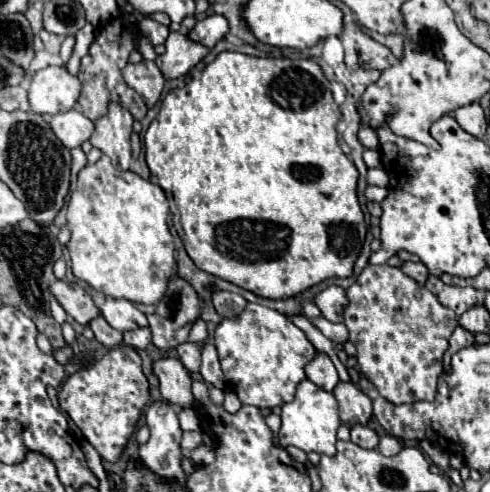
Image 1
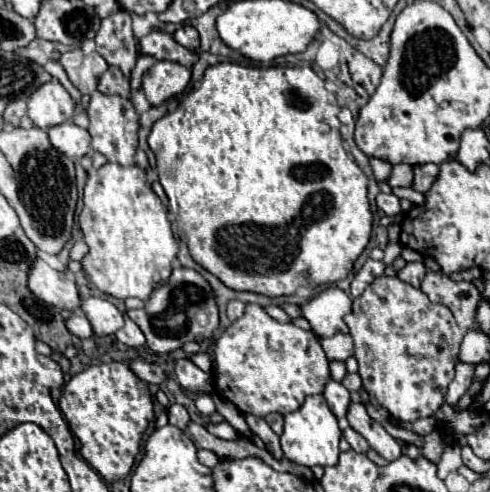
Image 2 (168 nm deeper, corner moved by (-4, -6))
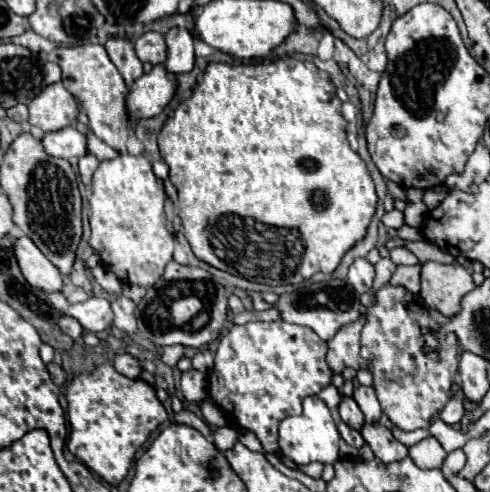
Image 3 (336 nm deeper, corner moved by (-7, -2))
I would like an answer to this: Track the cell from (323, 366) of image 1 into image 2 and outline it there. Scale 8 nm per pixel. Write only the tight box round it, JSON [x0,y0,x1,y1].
[323,380,351,420]

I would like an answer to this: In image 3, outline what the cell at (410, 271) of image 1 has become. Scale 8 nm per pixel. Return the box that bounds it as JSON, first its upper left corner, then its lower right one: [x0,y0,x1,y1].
[390,264,420,294]

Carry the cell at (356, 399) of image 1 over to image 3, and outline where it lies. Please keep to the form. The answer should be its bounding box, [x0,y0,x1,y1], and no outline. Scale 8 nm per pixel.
[362,424,408,464]

